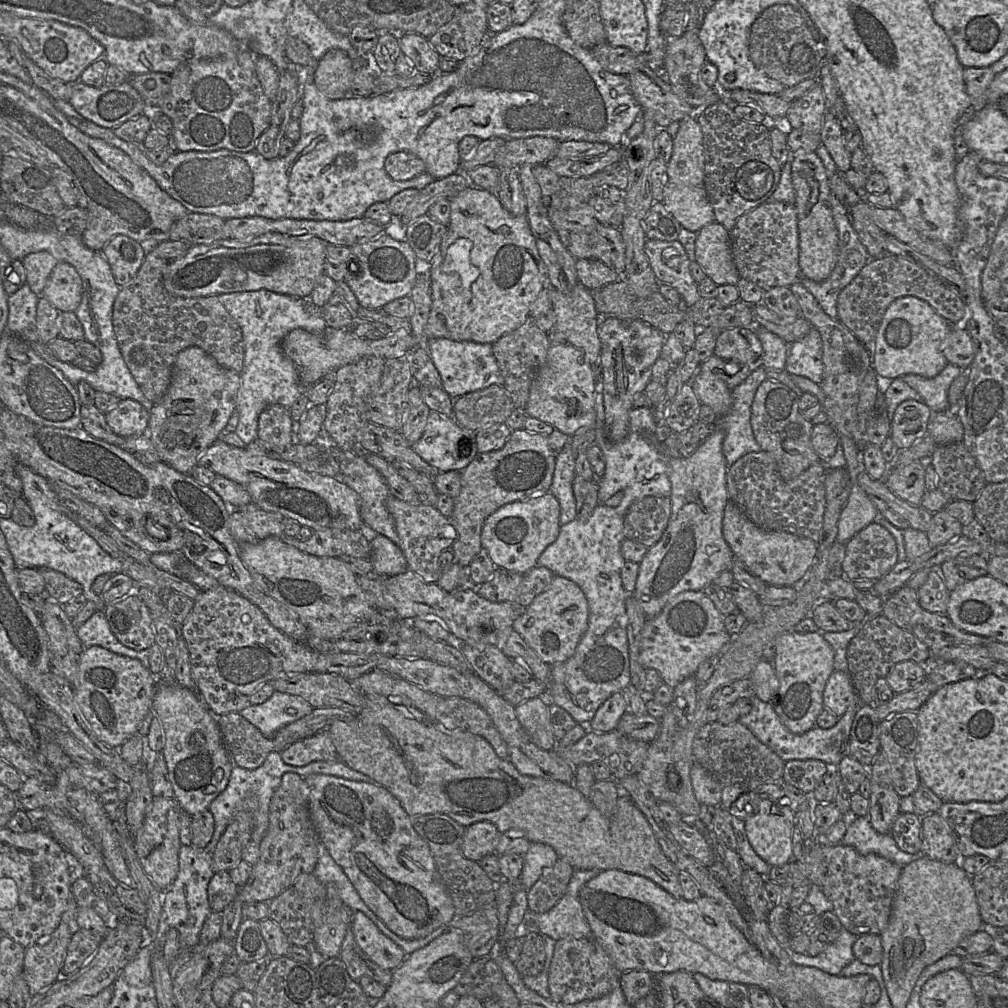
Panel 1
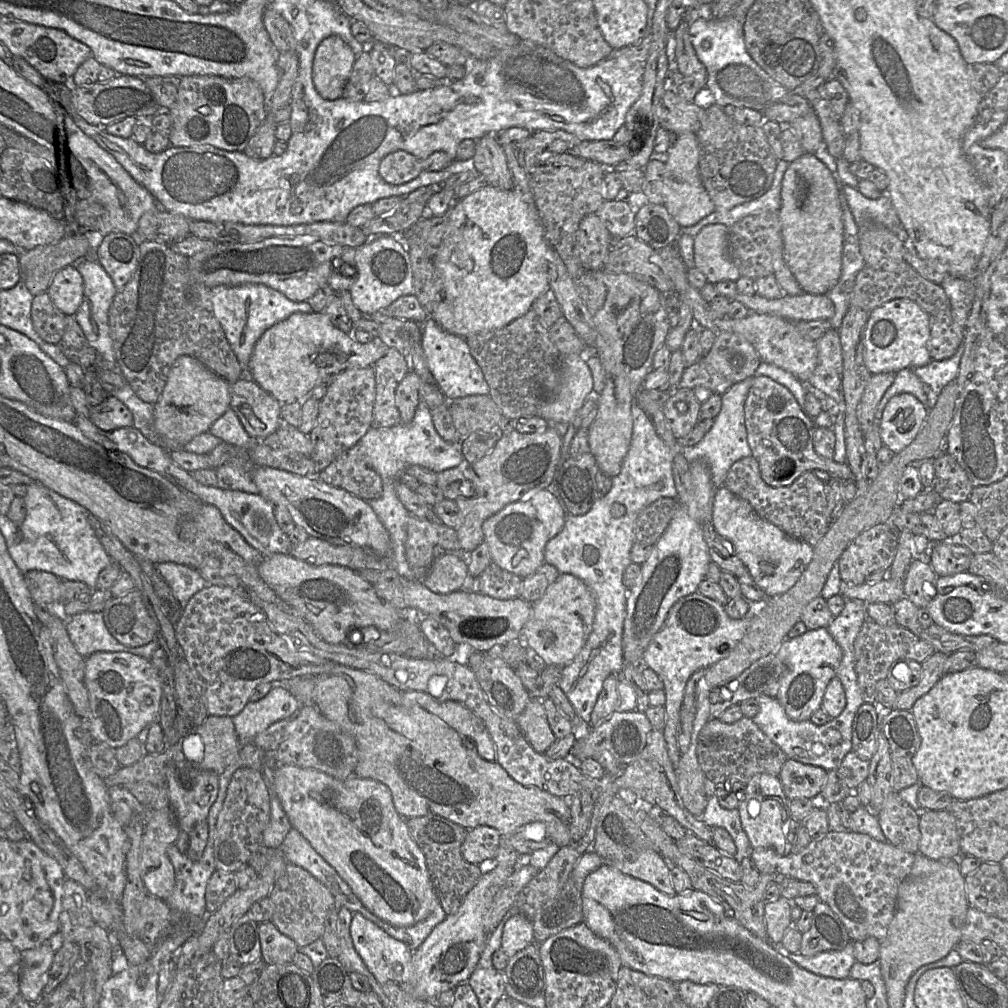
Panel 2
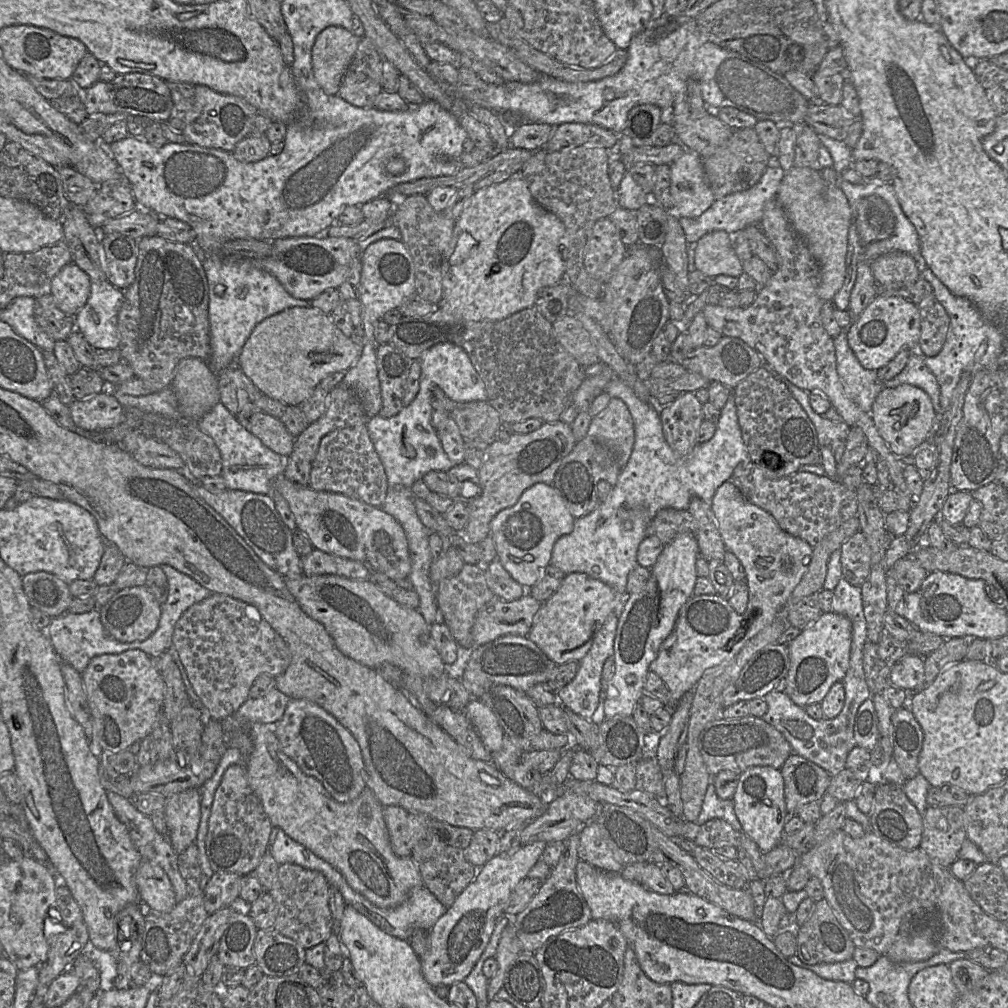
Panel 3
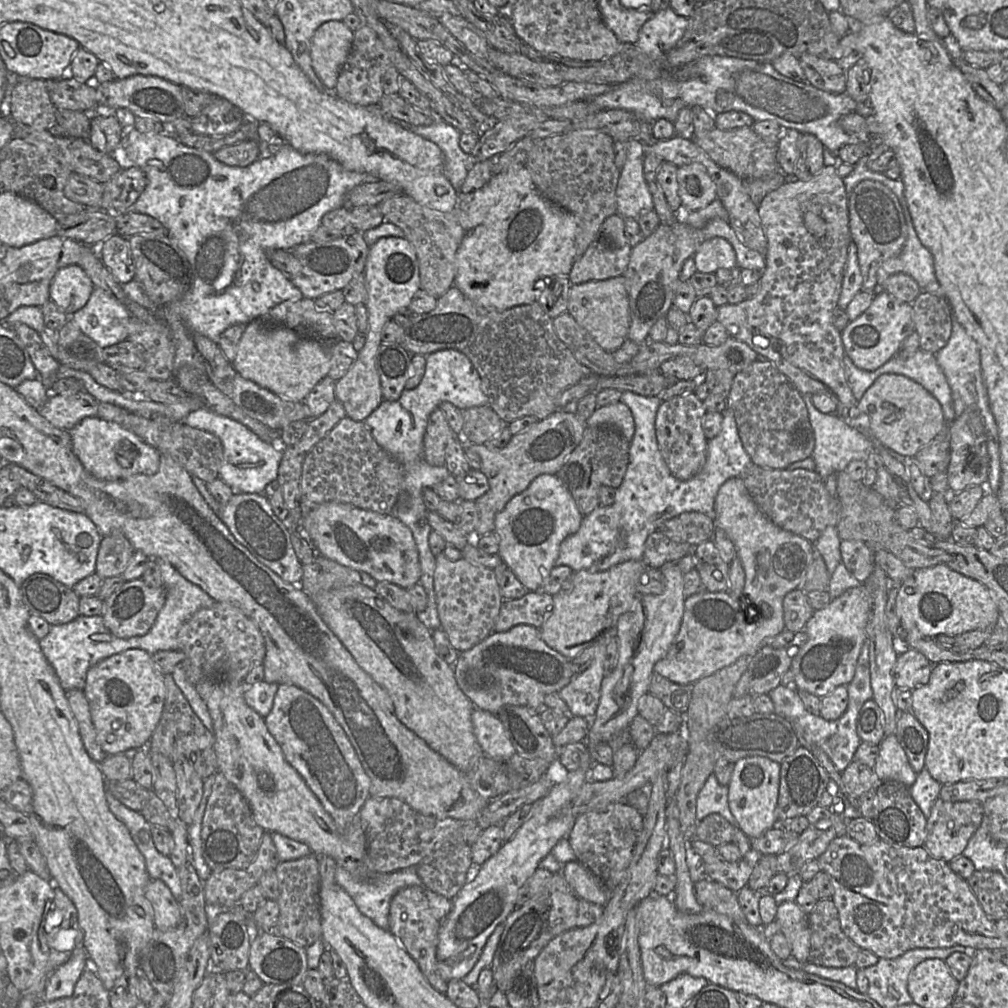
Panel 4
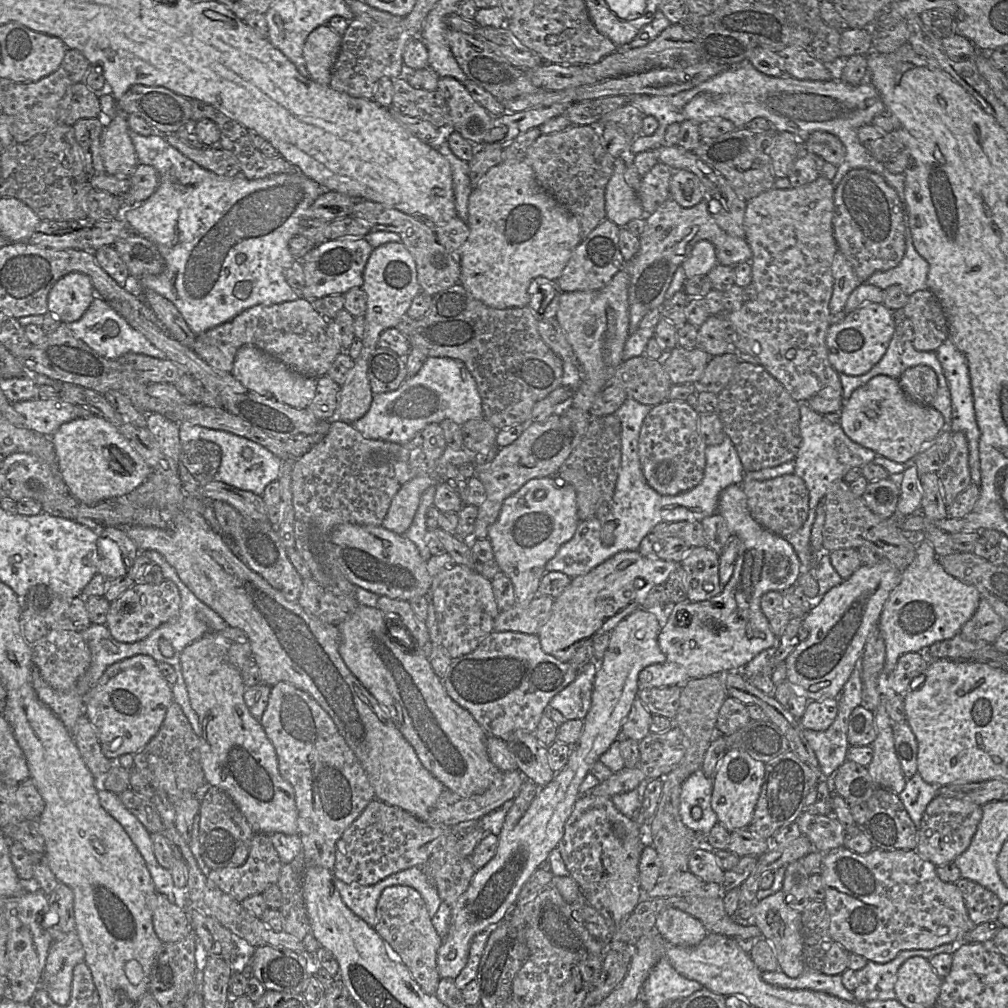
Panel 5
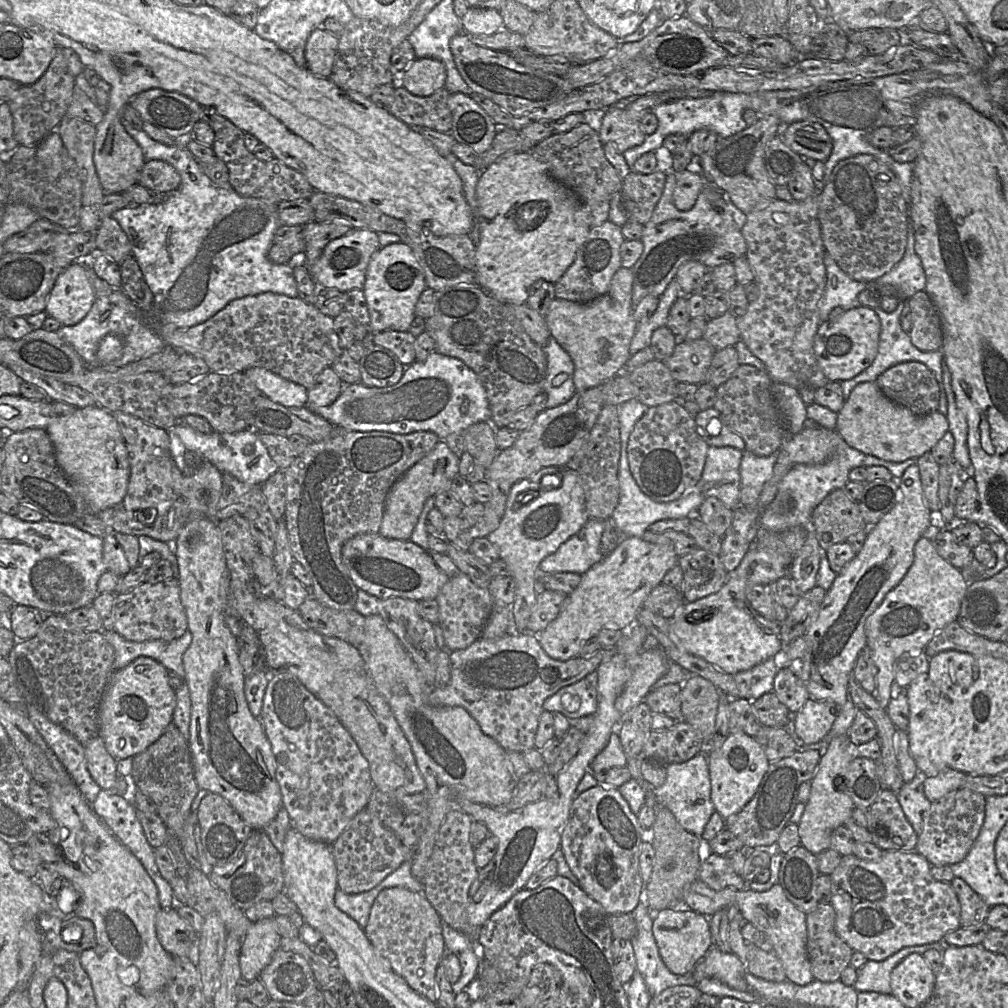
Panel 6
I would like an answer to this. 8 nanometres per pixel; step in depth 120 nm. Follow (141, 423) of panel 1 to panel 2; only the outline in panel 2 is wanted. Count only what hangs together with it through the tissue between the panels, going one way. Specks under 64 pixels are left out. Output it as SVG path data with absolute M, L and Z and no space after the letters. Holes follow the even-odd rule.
M109 394L102 403L91 407L87 418L104 431L132 427L134 423L129 408L112 394Z

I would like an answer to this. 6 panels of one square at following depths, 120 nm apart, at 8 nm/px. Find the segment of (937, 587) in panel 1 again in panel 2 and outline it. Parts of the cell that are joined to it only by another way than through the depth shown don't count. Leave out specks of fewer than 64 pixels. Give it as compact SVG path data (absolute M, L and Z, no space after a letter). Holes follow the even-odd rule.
M914 559L904 578L904 595L916 606L925 608L937 594L939 577L930 563Z

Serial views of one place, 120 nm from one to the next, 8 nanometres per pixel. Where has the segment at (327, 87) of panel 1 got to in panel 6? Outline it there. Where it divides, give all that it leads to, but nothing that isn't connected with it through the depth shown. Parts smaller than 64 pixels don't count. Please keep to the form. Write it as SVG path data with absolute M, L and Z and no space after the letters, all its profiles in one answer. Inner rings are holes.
M323 28L314 29L305 48L305 68L318 78L329 78L337 52L338 38Z

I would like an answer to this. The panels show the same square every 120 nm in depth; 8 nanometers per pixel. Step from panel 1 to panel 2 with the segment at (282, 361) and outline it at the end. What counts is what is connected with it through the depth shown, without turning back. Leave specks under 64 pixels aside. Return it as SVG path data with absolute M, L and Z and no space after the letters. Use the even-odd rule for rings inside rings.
M244 284L240 286L218 285L210 289L214 315L221 324L225 336L244 369L244 376L249 376L248 363L255 344L262 334L274 324L285 320L296 312L311 313L307 301L294 302L281 292L263 284Z

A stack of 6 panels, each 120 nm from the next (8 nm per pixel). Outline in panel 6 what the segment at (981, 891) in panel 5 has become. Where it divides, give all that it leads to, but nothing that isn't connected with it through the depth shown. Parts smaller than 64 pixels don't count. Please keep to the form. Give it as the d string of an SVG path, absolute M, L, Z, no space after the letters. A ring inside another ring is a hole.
M954 877L950 882L960 903L960 926L970 927L985 923L990 907L961 878Z

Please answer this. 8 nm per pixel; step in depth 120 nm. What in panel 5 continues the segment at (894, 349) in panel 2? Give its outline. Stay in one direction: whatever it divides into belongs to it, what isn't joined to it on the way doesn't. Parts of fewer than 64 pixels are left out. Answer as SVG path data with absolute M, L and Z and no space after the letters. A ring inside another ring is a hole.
M883 303L864 304L846 314L845 319L830 325L826 334L828 359L838 373L860 376L867 373L885 354L895 333L893 311Z

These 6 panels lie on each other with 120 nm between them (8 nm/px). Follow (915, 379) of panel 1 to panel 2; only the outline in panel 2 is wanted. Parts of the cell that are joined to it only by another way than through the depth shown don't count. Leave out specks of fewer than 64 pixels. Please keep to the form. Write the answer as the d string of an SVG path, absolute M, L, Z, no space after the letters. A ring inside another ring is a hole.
M964 340L952 357L945 360L932 359L927 365L914 369L924 385L929 409L935 406L943 388L956 379L963 352Z

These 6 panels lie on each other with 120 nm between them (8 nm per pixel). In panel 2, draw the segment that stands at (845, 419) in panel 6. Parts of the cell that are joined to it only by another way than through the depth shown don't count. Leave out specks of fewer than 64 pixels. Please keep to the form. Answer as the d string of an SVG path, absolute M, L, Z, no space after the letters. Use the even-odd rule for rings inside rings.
M901 393L887 403L878 425L882 442L898 453L916 438L929 408L910 393Z

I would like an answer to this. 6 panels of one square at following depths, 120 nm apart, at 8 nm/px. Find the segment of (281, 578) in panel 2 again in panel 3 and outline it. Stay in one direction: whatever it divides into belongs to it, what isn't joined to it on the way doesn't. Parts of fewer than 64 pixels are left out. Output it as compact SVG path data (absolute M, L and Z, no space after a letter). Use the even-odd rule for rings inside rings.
M338 575L285 578L286 587L303 611L320 622L336 647L347 657L373 669L389 663L402 671L400 690L429 717L435 704L425 694L423 681L446 671L430 635L430 625L418 609L405 607L385 595L367 580L354 580Z

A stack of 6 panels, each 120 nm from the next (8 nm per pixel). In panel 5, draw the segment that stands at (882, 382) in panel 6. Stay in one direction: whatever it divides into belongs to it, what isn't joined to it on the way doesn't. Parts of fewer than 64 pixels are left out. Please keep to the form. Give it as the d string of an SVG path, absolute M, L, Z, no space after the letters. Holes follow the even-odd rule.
M928 366L906 369L898 378L898 383L912 401L927 406L931 406L938 390L937 376Z

